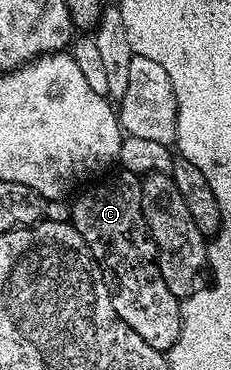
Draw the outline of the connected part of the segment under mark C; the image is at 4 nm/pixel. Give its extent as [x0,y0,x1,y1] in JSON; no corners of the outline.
[70,170,180,353]

